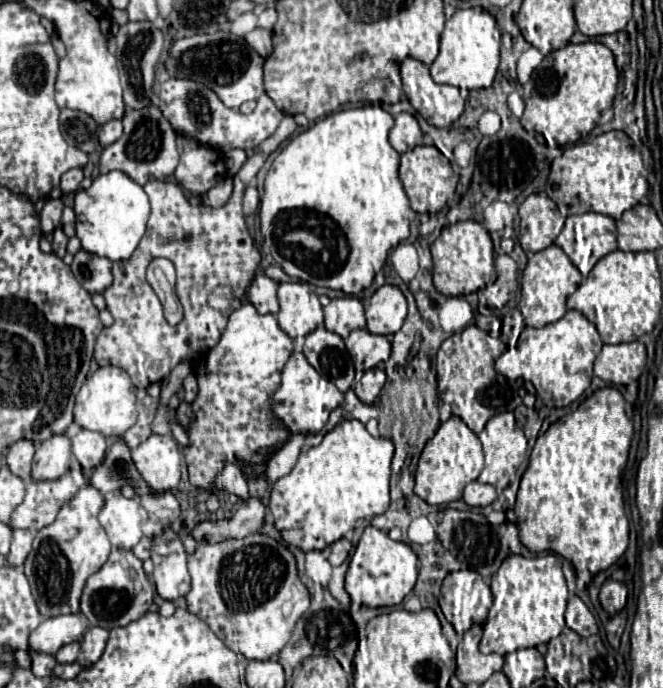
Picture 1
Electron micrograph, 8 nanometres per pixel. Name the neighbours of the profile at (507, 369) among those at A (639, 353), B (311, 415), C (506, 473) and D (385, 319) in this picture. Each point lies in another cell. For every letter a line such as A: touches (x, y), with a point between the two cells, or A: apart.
A: touches (594, 361)
B: apart
C: apart
D: apart

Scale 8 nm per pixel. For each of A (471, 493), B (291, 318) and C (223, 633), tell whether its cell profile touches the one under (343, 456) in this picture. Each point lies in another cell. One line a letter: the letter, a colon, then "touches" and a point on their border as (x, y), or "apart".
A: apart
B: apart
C: touches (284, 540)

